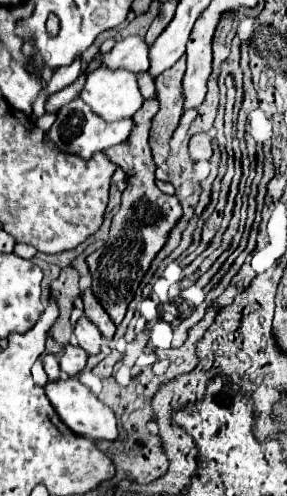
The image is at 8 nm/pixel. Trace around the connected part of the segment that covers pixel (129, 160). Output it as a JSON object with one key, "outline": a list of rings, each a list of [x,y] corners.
{"outline":[[[155,96],[155,98],[145,100],[133,118],[131,136],[123,144],[117,144],[105,150],[109,160],[119,164],[119,168],[123,168],[129,174],[129,178],[125,180],[127,188],[121,198],[121,208],[113,216],[109,240],[87,256],[87,264],[93,276],[91,288],[95,296],[99,298],[101,306],[107,310],[107,314],[111,314],[111,320],[115,324],[123,320],[127,312],[127,304],[133,300],[143,274],[147,272],[155,254],[163,248],[171,226],[175,226],[175,222],[181,218],[179,200],[175,196],[163,194],[155,186],[155,164],[153,164],[147,140],[149,140],[153,116],[157,112],[159,112],[159,98]]]}

